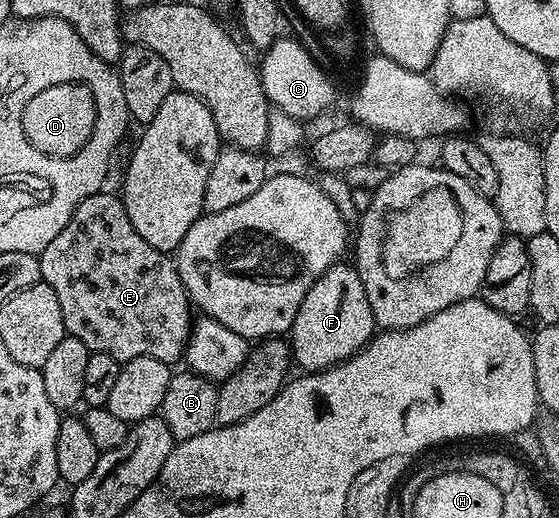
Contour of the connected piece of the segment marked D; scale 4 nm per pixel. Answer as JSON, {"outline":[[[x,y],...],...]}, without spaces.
{"outline":[[[66,82],[42,89],[29,100],[22,113],[22,128],[26,138],[39,151],[51,158],[69,158],[89,140],[96,124],[96,101],[92,90],[83,83]]]}

